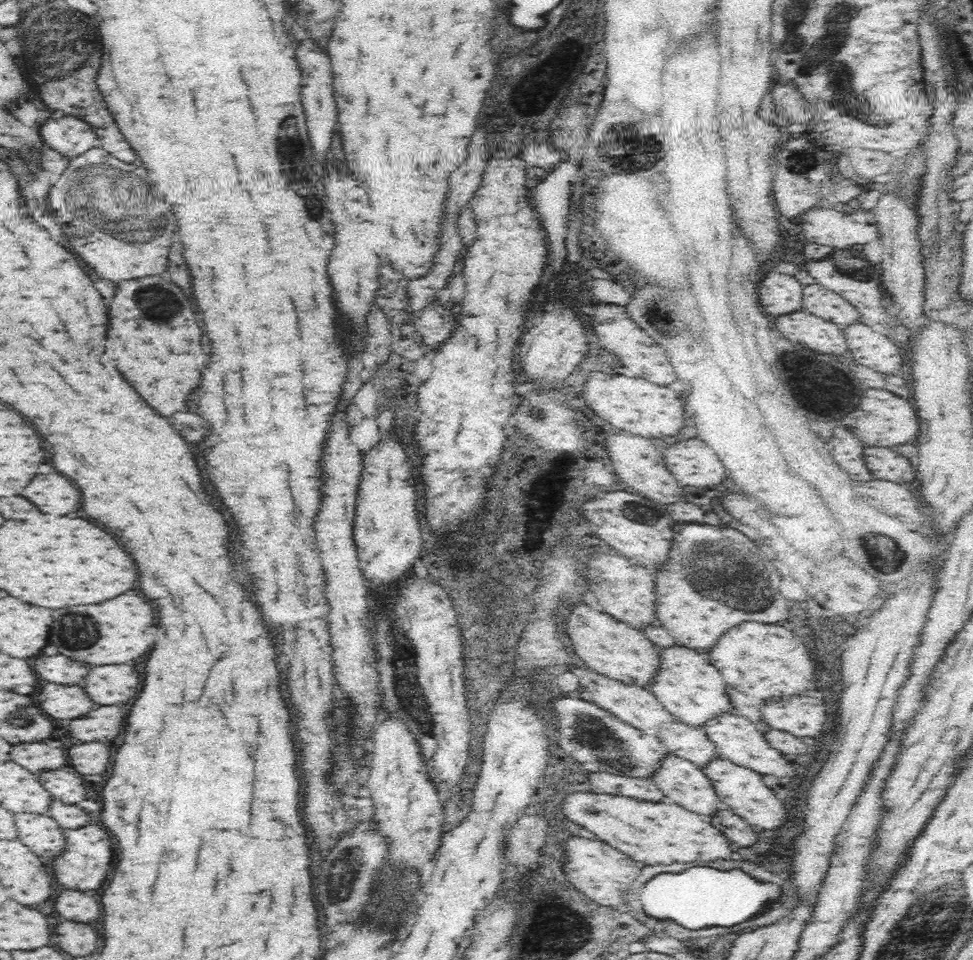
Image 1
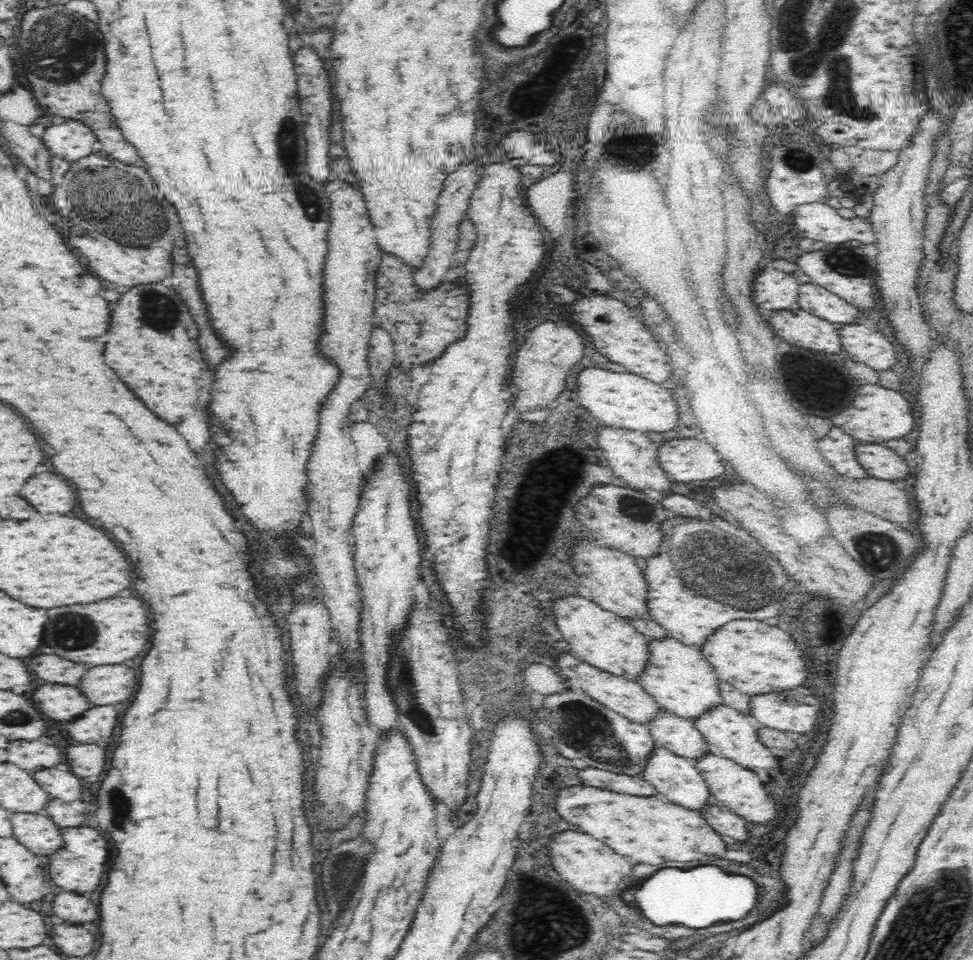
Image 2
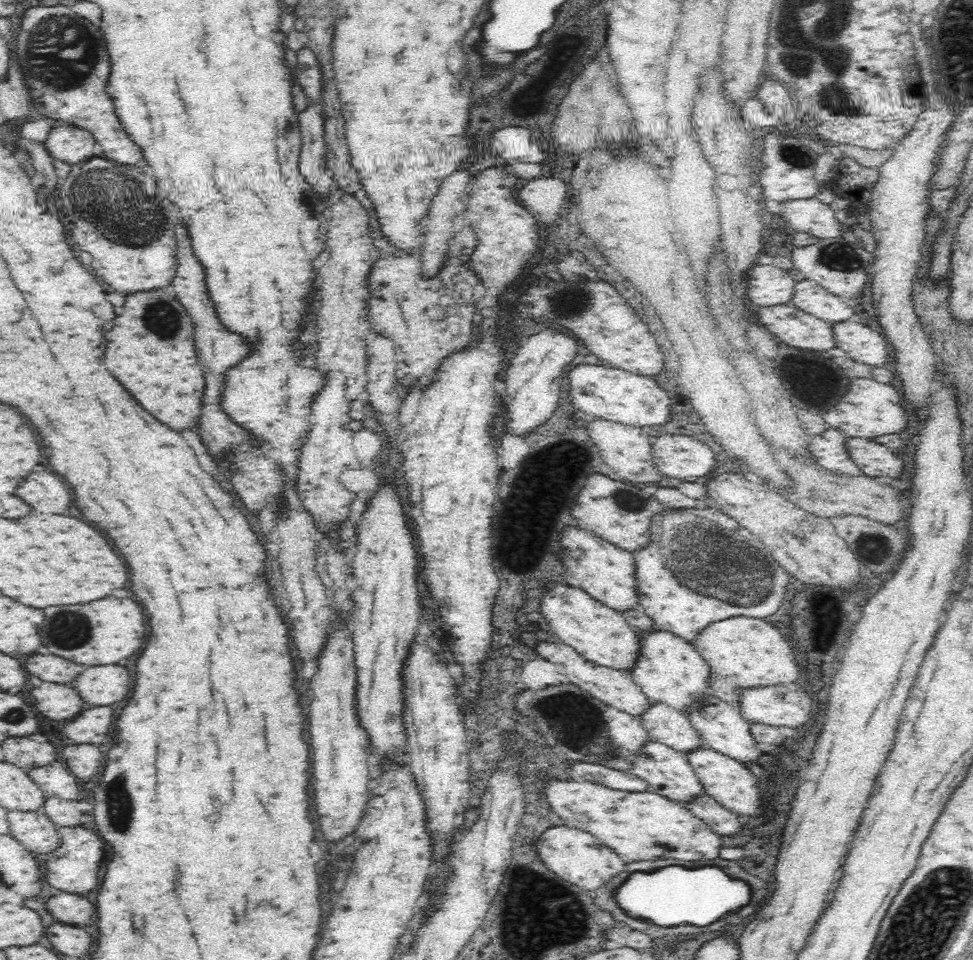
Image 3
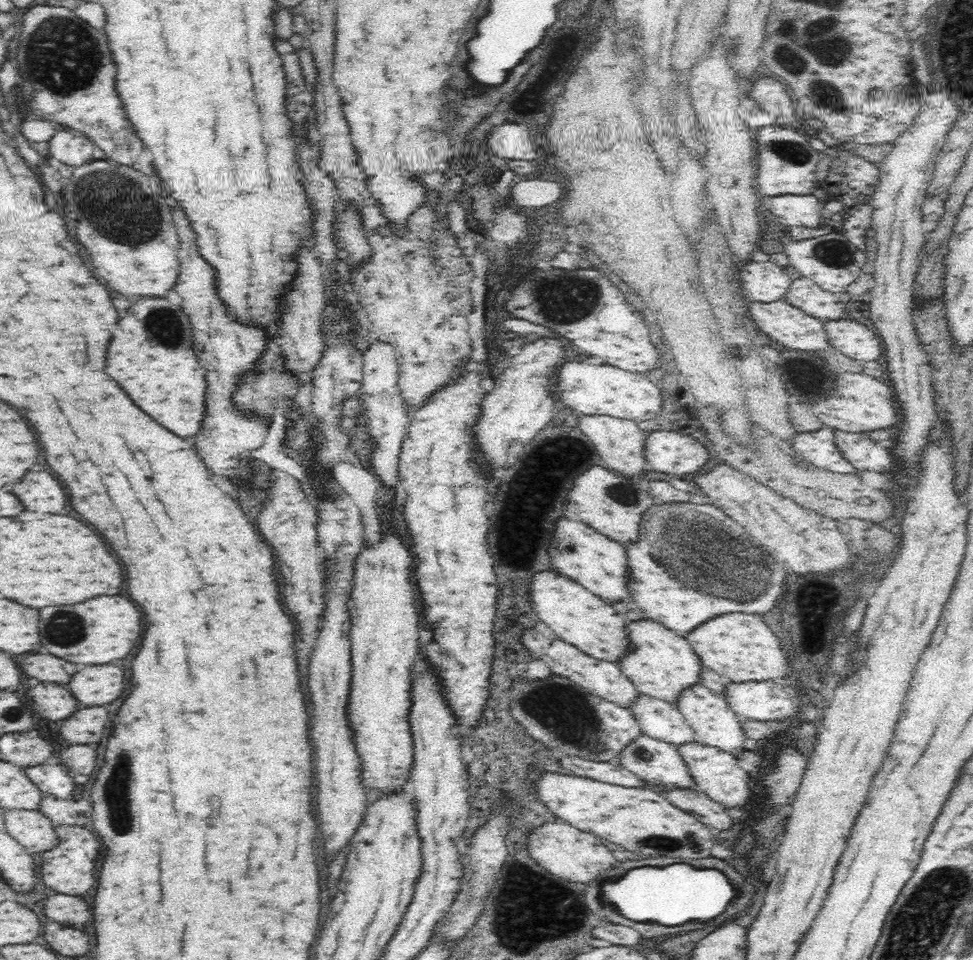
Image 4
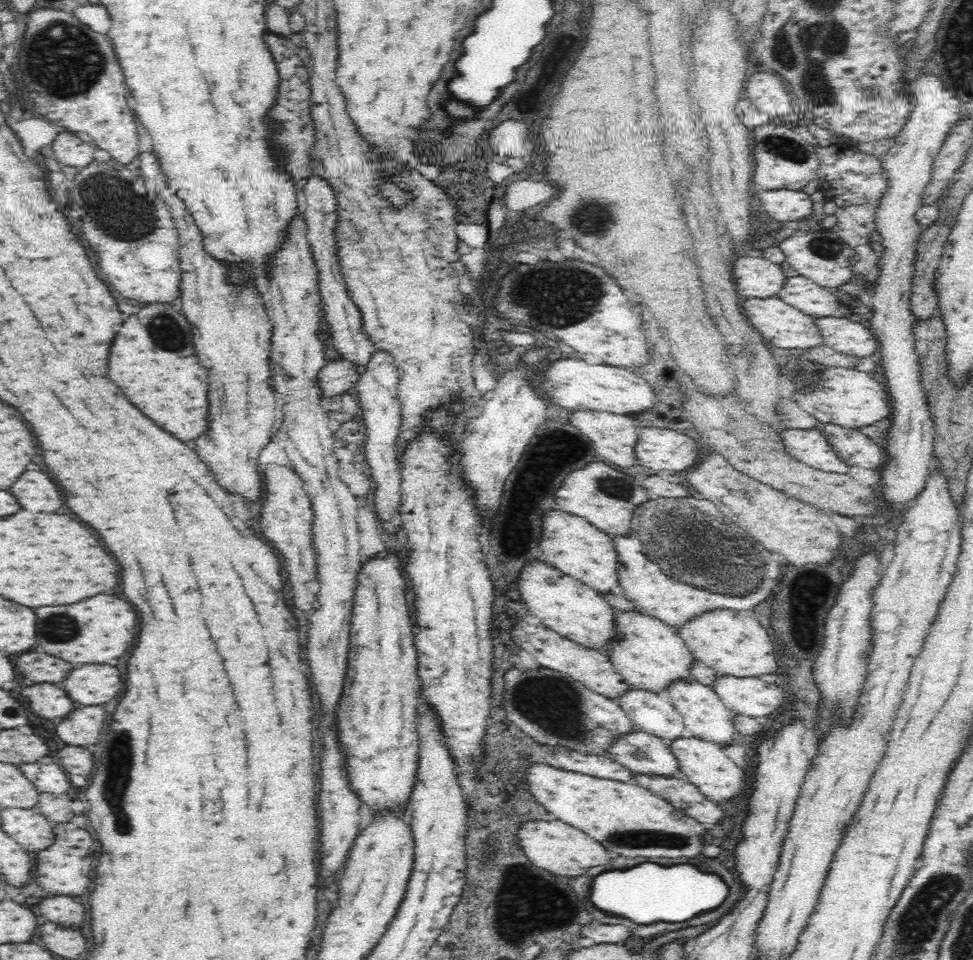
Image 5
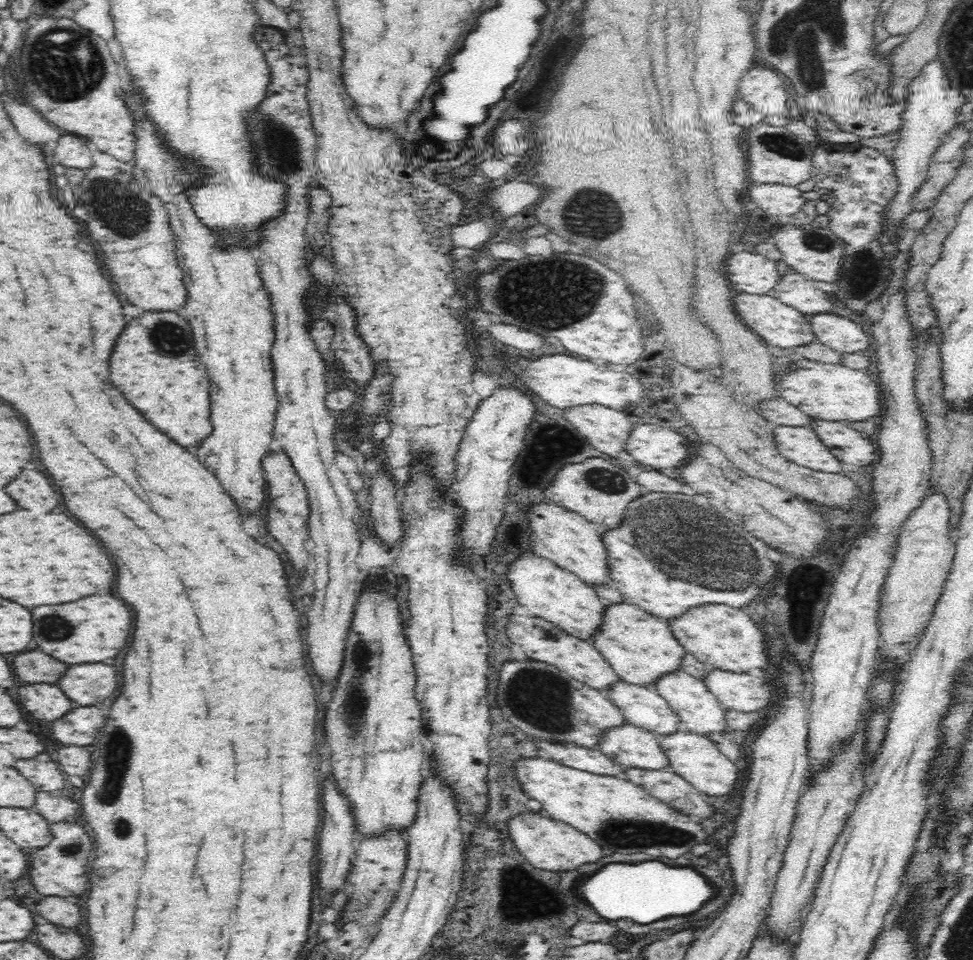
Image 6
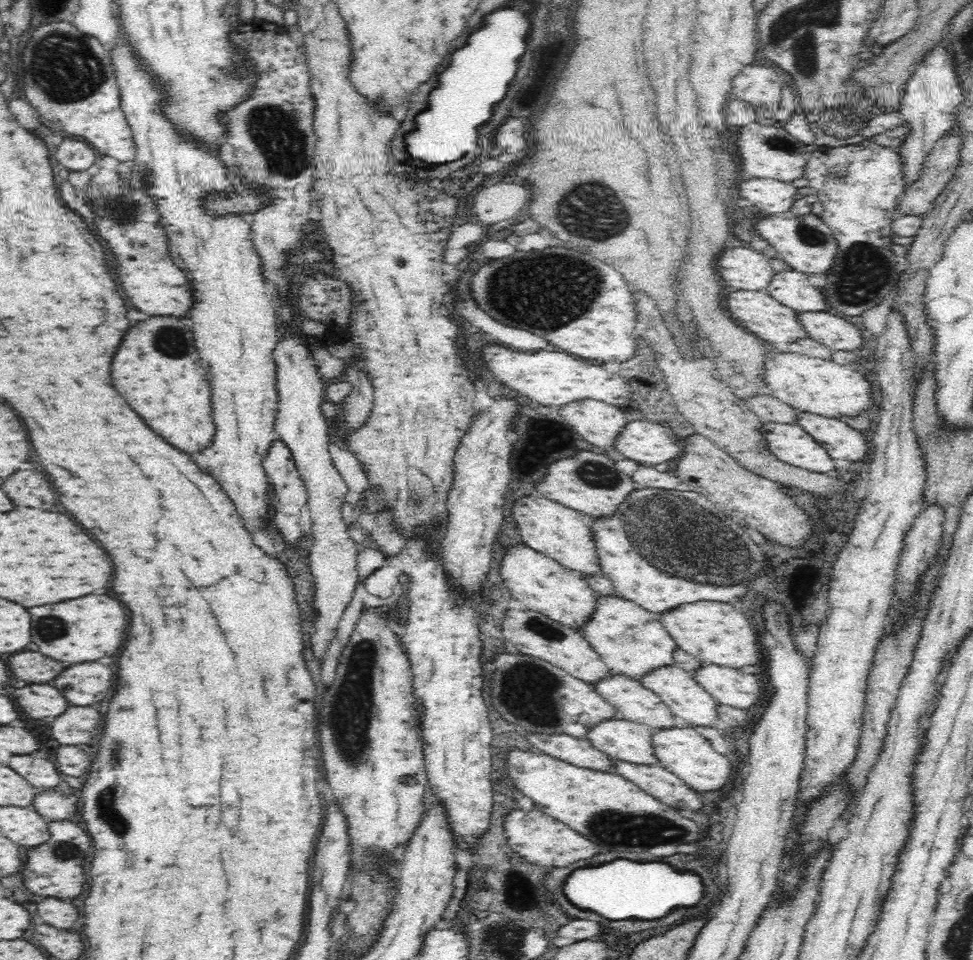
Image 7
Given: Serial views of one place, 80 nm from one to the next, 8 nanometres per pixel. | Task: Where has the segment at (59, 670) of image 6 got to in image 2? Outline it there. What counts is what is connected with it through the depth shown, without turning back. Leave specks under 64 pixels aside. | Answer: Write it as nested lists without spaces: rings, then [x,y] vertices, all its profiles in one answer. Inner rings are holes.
[[[42,654],[36,658],[30,658],[30,670],[36,672],[46,682],[74,686],[84,676],[86,666],[60,658],[56,654]]]

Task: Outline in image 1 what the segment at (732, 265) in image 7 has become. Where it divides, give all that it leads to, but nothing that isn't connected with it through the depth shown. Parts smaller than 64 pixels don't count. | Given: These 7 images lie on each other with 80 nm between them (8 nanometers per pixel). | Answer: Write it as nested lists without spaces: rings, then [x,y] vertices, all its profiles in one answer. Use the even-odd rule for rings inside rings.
[[[770,270],[760,282],[759,303],[772,319],[803,309],[804,283],[792,275]]]

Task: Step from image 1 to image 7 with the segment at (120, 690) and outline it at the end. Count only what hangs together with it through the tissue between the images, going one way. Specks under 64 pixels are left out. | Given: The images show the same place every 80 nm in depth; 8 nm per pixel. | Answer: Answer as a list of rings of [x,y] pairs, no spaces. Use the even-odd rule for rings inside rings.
[[[100,662],[74,664],[50,684],[56,684],[58,690],[62,690],[62,696],[70,702],[80,702],[76,706],[90,706],[90,702],[102,702],[110,694],[114,686],[114,670]]]

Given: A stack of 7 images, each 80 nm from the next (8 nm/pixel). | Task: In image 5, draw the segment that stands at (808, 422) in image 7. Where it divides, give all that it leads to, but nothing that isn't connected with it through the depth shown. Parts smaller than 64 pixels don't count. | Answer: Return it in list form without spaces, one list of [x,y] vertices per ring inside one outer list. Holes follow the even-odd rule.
[[[825,423],[818,428],[826,433],[834,452],[850,466],[880,470],[887,462],[883,443],[866,437],[858,430]]]

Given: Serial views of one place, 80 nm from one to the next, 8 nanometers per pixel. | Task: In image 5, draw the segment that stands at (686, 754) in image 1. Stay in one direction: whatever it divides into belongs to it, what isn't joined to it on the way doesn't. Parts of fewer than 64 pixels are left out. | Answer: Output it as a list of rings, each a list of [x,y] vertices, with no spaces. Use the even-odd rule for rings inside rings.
[[[630,690],[622,698],[618,698],[619,705],[629,715],[636,731],[647,732],[652,736],[665,739],[666,742],[684,738],[684,719],[676,711],[668,692],[654,694],[645,690]]]

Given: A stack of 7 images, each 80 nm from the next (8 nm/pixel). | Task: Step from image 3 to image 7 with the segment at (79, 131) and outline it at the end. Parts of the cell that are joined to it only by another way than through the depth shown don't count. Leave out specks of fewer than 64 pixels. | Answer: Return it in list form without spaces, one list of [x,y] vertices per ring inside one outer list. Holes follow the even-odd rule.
[[[63,138],[56,148],[58,163],[70,171],[86,171],[95,162],[94,148],[86,141]]]

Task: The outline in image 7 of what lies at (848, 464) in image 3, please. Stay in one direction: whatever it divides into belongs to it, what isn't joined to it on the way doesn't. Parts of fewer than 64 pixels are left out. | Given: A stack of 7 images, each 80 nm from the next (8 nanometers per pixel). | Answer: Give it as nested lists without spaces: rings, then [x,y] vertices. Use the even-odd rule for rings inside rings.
[[[765,423],[768,449],[782,462],[812,472],[832,472],[836,464],[830,453],[800,424]]]

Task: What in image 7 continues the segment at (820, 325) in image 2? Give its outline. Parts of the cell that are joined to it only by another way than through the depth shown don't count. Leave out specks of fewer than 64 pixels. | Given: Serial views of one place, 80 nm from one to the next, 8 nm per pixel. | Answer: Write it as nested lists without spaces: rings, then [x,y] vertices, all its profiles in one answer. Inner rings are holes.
[[[738,290],[730,292],[725,298],[726,308],[730,316],[755,336],[772,342],[772,344],[794,344],[809,338],[806,327],[800,323],[798,312],[784,306],[778,299],[768,295],[765,291]]]

